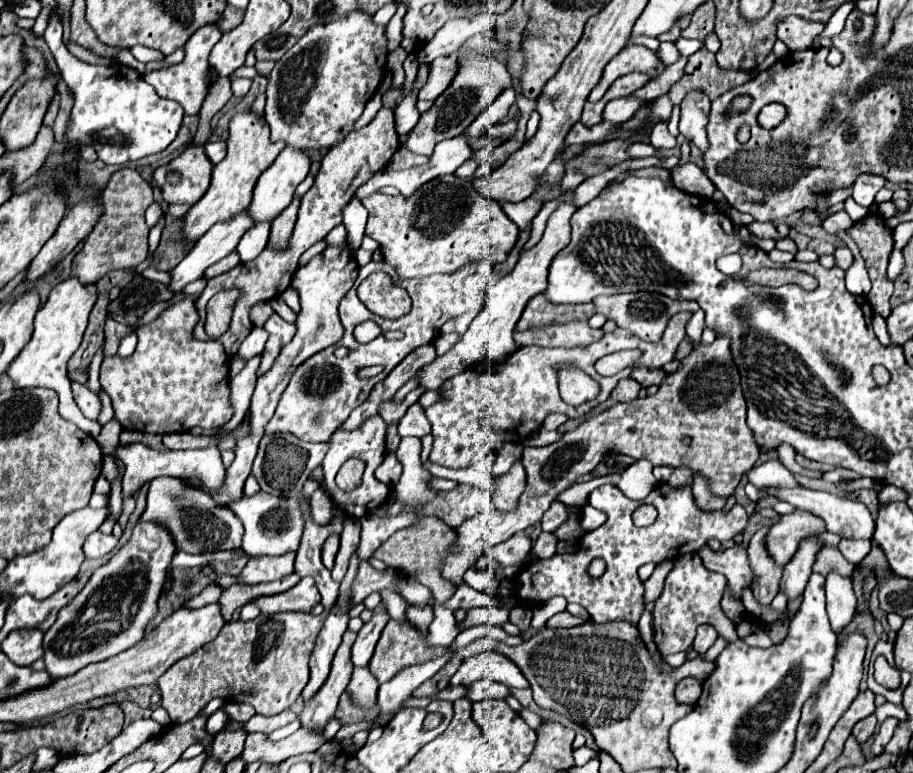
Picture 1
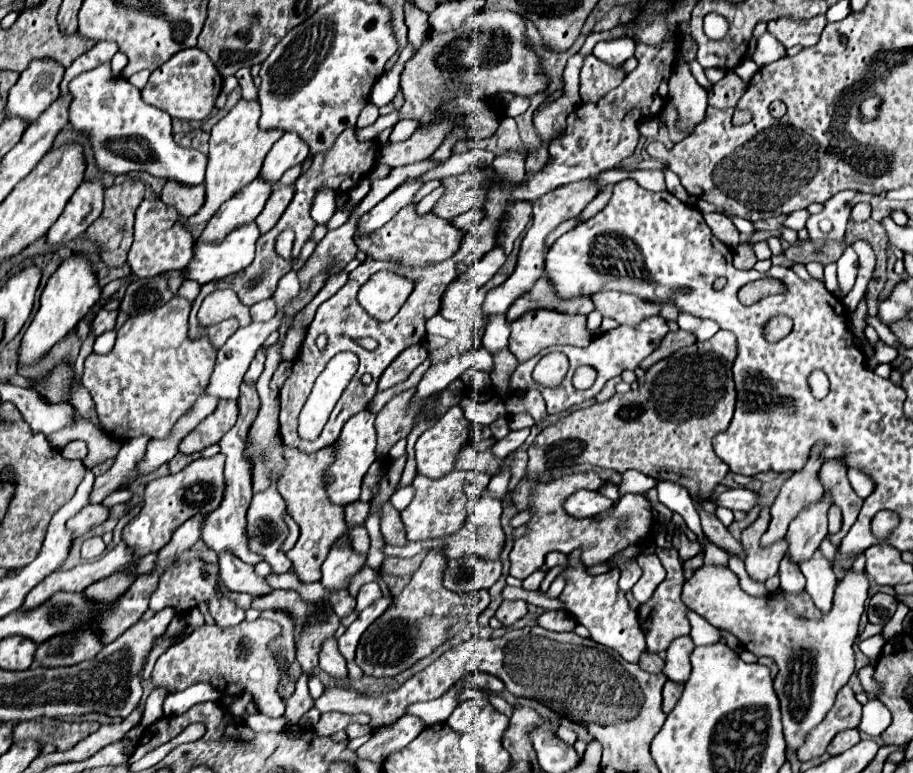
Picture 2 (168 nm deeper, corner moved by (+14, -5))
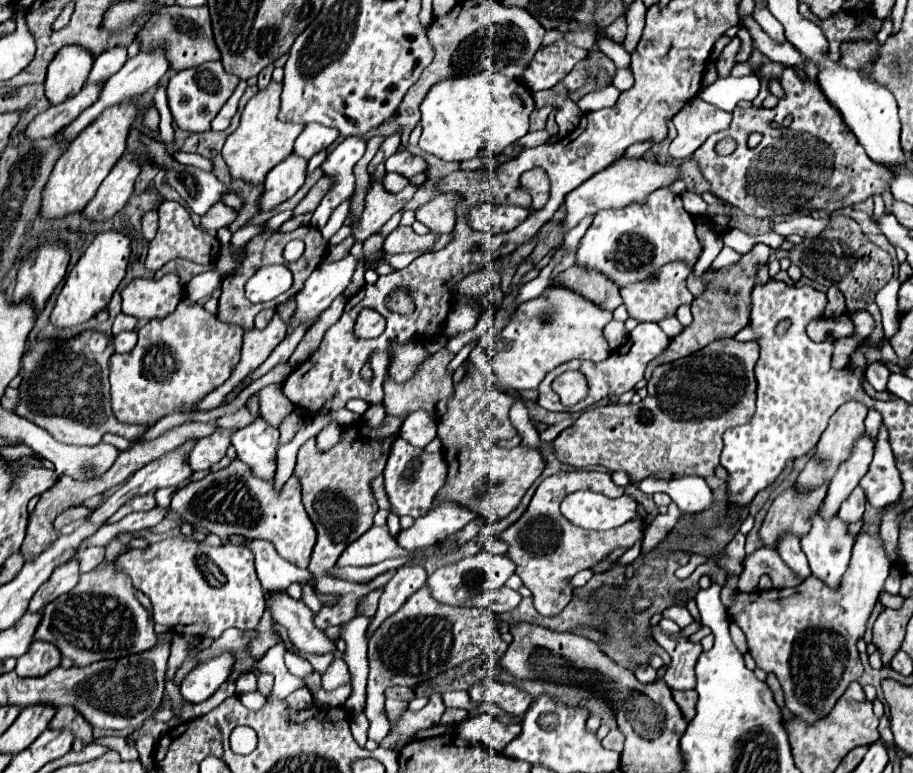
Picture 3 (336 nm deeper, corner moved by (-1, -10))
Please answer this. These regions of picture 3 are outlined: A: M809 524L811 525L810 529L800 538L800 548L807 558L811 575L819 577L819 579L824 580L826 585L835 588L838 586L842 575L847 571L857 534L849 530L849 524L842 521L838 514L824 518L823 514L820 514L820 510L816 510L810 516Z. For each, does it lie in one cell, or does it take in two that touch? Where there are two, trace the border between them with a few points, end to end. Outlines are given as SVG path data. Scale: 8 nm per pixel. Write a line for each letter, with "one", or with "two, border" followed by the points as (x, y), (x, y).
A: one

